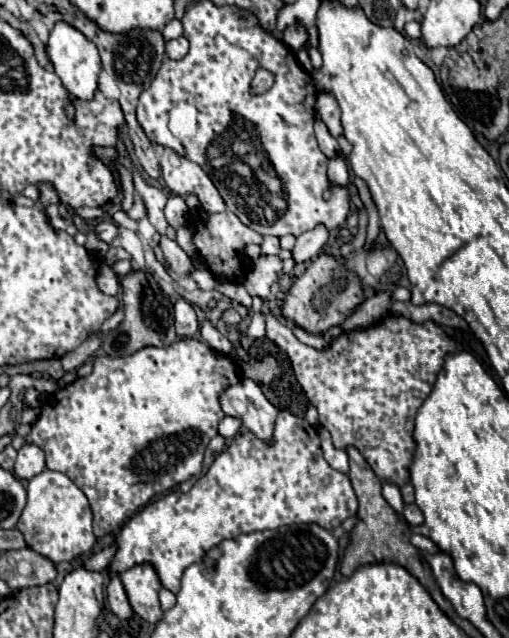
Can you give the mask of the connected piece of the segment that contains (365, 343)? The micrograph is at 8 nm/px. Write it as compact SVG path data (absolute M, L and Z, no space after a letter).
M271 314L267 316L267 336L279 348L283 348L287 356L291 358L295 378L305 390L309 402L317 408L319 422L325 430L329 430L333 446L341 450L347 446L355 446L365 456L365 460L375 470L375 474L385 482L393 482L397 486L403 486L405 482L409 482L409 466L415 452L413 418L421 402L427 398L429 390L433 388L435 376L441 370L443 358L449 352L457 352L461 346L455 344L435 322L413 324L397 316L389 316L385 322L367 330L345 332L329 348L321 352L301 344L291 332L291 328Z

